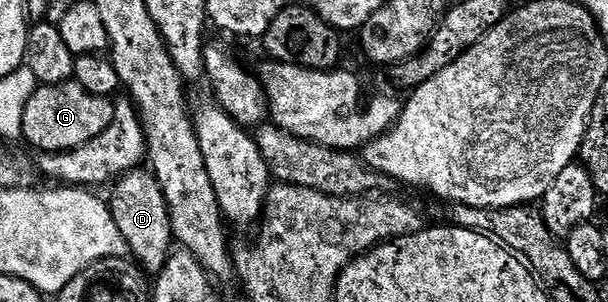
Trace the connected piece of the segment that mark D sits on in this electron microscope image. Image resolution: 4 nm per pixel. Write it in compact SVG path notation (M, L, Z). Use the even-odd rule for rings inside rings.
M135 169L117 180L112 190L114 192L111 193L110 199L108 198L108 206L133 262L146 273L162 271L170 259L176 240L170 224L170 210L157 177L149 170Z

